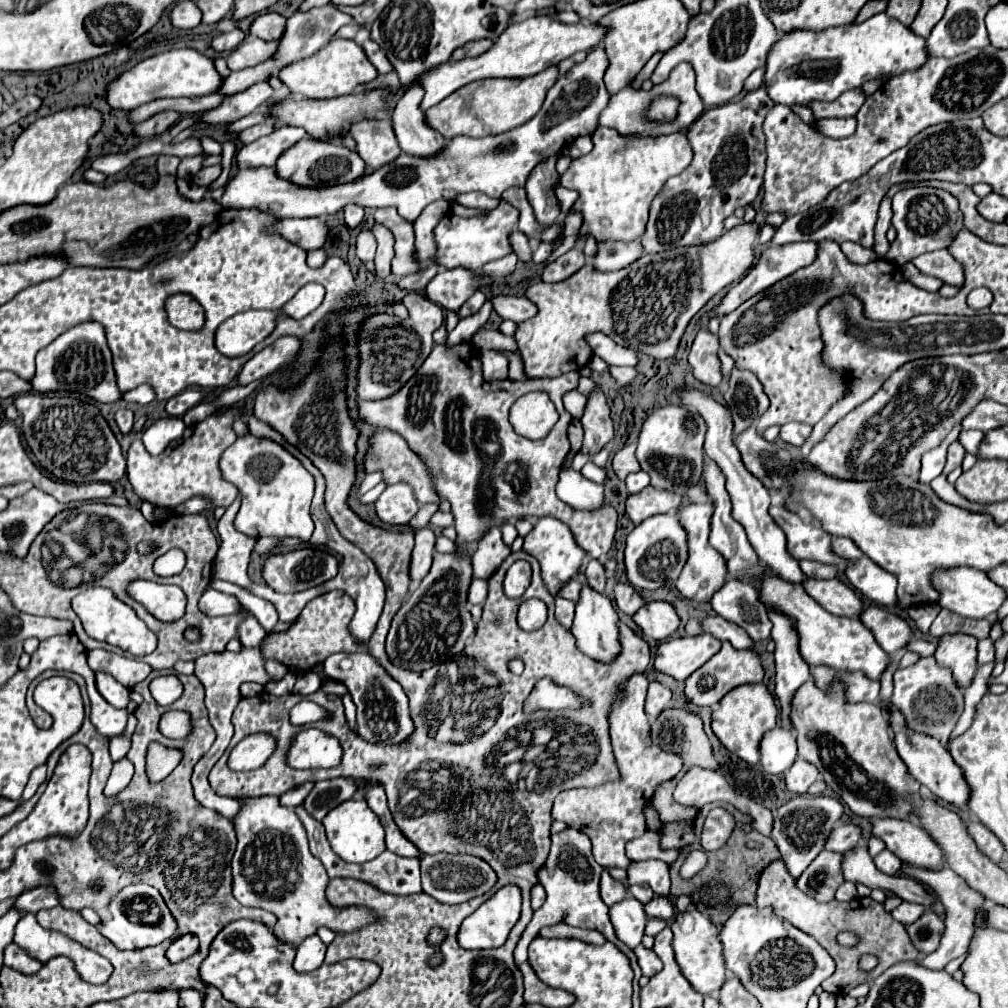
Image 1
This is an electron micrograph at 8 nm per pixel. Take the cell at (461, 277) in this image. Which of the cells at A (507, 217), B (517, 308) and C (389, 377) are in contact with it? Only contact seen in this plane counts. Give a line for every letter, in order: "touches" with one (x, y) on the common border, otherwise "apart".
A: touches (459, 268)
B: apart
C: touches (433, 302)

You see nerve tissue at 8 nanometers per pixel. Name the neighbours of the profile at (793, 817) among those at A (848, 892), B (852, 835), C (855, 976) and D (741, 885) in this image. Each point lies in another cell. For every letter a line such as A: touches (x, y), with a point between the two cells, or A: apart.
A: apart
B: touches (830, 834)
C: touches (788, 870)
D: touches (776, 846)

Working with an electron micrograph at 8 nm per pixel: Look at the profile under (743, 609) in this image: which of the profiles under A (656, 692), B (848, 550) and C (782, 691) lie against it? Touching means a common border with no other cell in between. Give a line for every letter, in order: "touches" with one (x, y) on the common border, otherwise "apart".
A: apart
B: apart
C: touches (770, 621)

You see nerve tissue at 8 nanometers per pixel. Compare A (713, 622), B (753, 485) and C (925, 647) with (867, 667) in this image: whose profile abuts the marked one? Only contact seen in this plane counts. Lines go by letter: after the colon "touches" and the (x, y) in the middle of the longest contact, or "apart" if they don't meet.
A: apart
B: touches (783, 580)
C: apart

